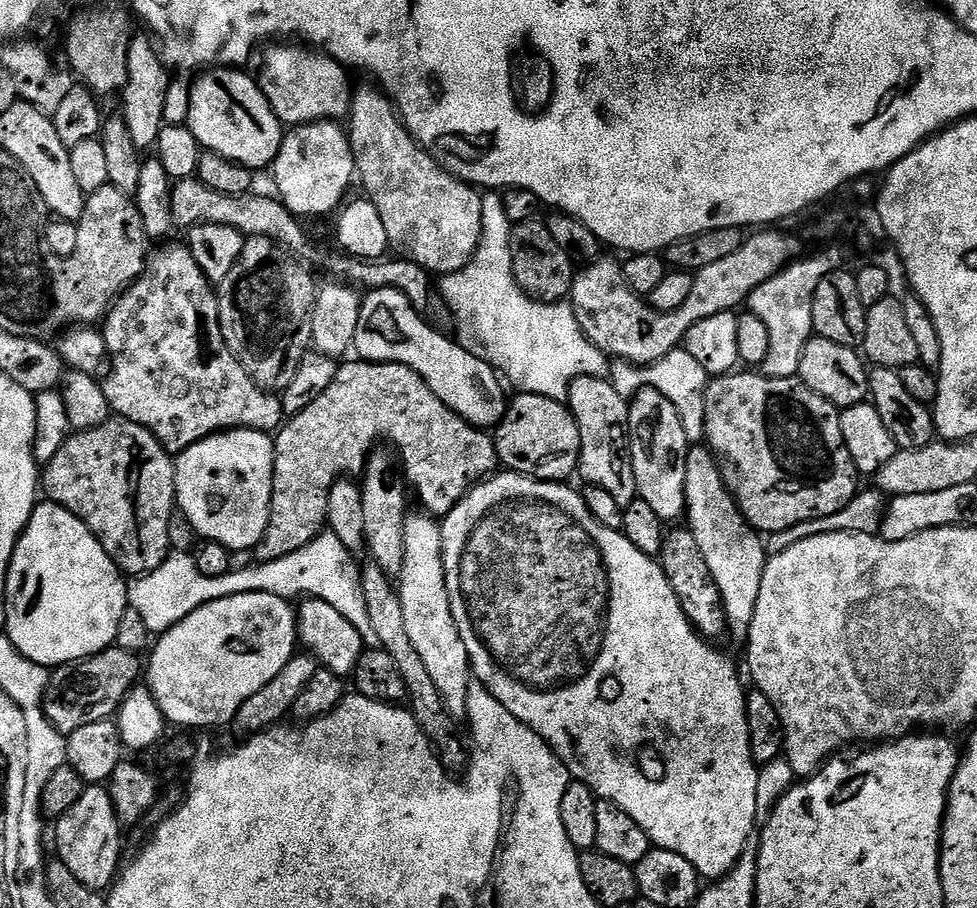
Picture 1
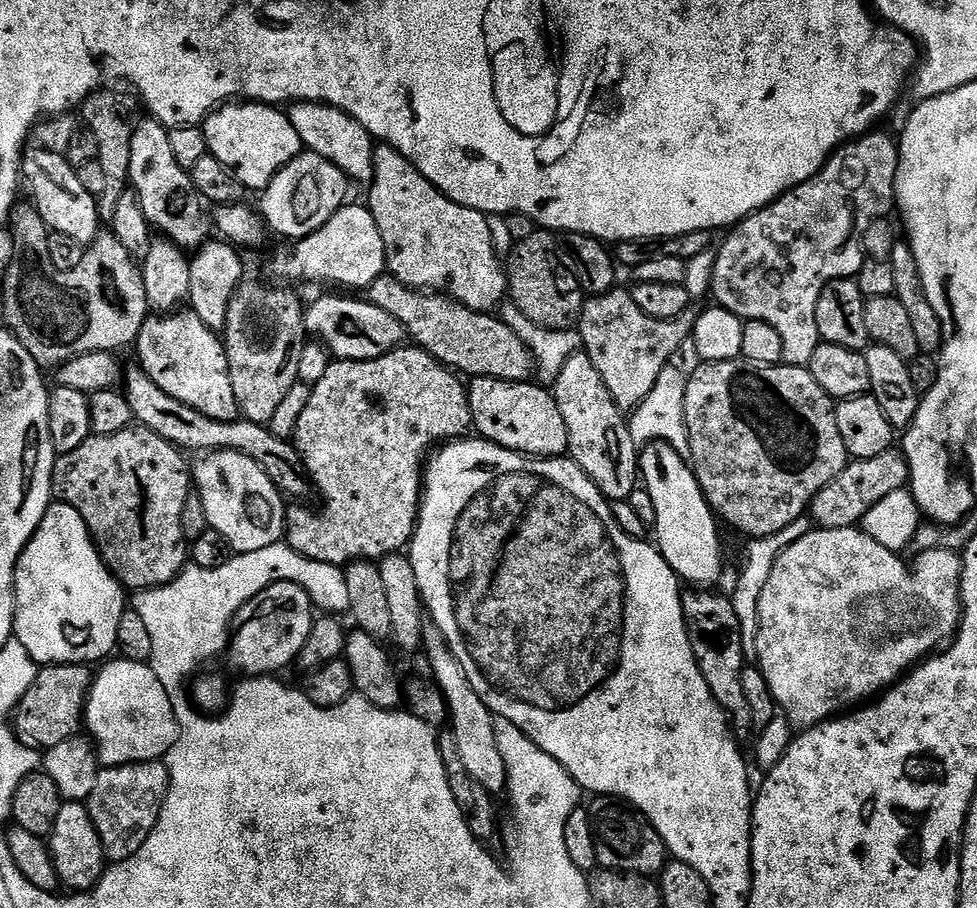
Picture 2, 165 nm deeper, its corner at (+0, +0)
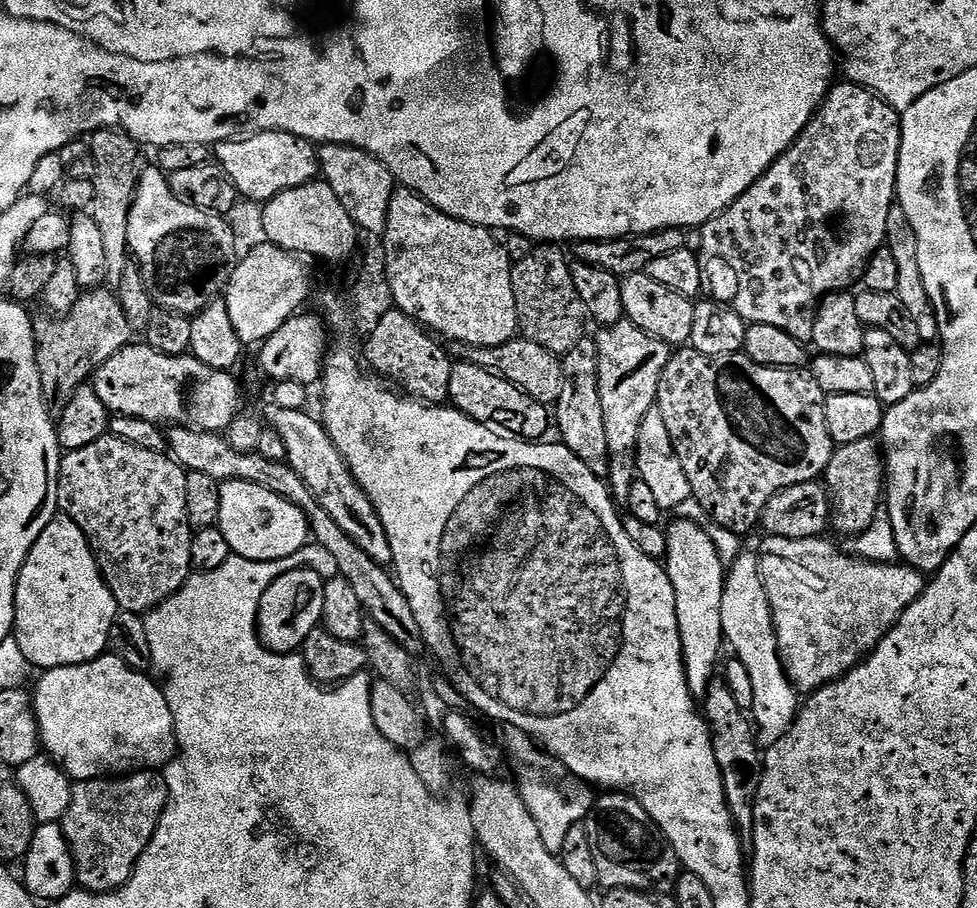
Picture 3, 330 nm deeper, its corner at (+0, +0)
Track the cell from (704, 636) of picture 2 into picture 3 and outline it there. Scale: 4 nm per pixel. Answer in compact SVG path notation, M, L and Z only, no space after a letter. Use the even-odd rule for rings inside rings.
M714 678L708 687L708 695L703 697L702 711L708 721L714 742L714 758L718 758L718 770L722 774L722 786L726 790L726 802L740 833L740 844L746 850L752 846L754 830L754 806L758 798L758 786L764 773L764 757L758 743L757 733L749 713L734 698L730 686L723 678Z

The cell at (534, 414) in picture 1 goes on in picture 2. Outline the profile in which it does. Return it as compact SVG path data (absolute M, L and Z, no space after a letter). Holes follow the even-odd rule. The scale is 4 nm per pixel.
M475 377L467 385L468 405L475 431L491 444L529 458L560 458L568 452L566 418L558 410L558 402L536 382L510 382L498 378Z

